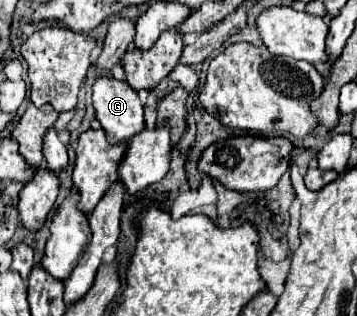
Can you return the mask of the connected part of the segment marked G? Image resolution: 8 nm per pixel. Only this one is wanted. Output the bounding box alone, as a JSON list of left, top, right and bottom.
[92,77,144,143]

